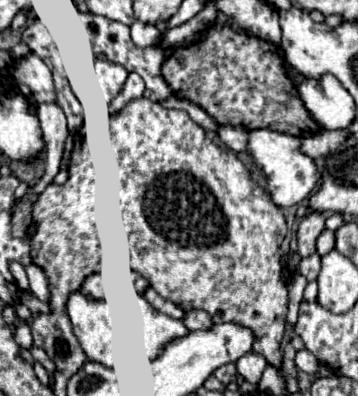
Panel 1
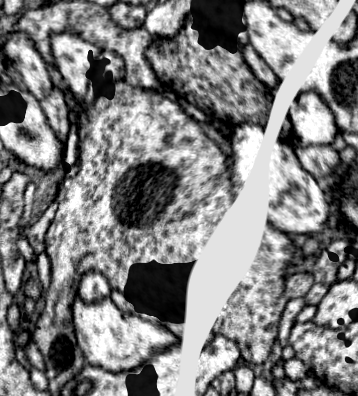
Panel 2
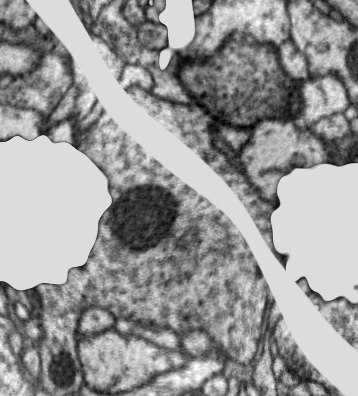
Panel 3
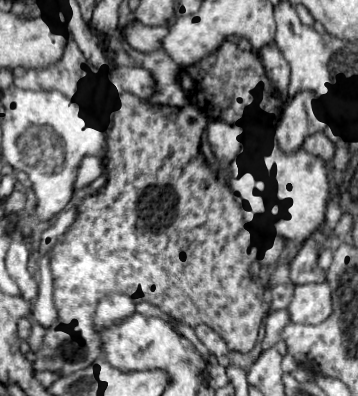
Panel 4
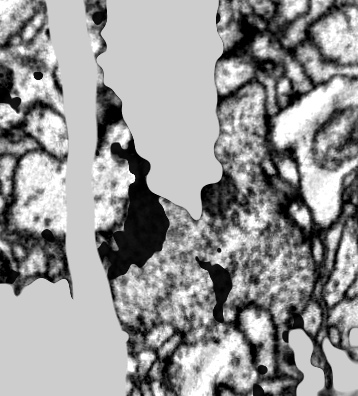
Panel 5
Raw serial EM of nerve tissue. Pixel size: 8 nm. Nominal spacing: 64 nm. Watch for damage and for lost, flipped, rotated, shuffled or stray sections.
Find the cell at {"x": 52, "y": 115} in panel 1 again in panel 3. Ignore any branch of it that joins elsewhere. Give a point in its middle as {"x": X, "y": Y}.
{"x": 65, "y": 108}

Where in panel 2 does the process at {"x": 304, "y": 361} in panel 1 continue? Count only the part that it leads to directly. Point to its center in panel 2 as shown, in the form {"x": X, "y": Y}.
{"x": 295, "y": 370}

